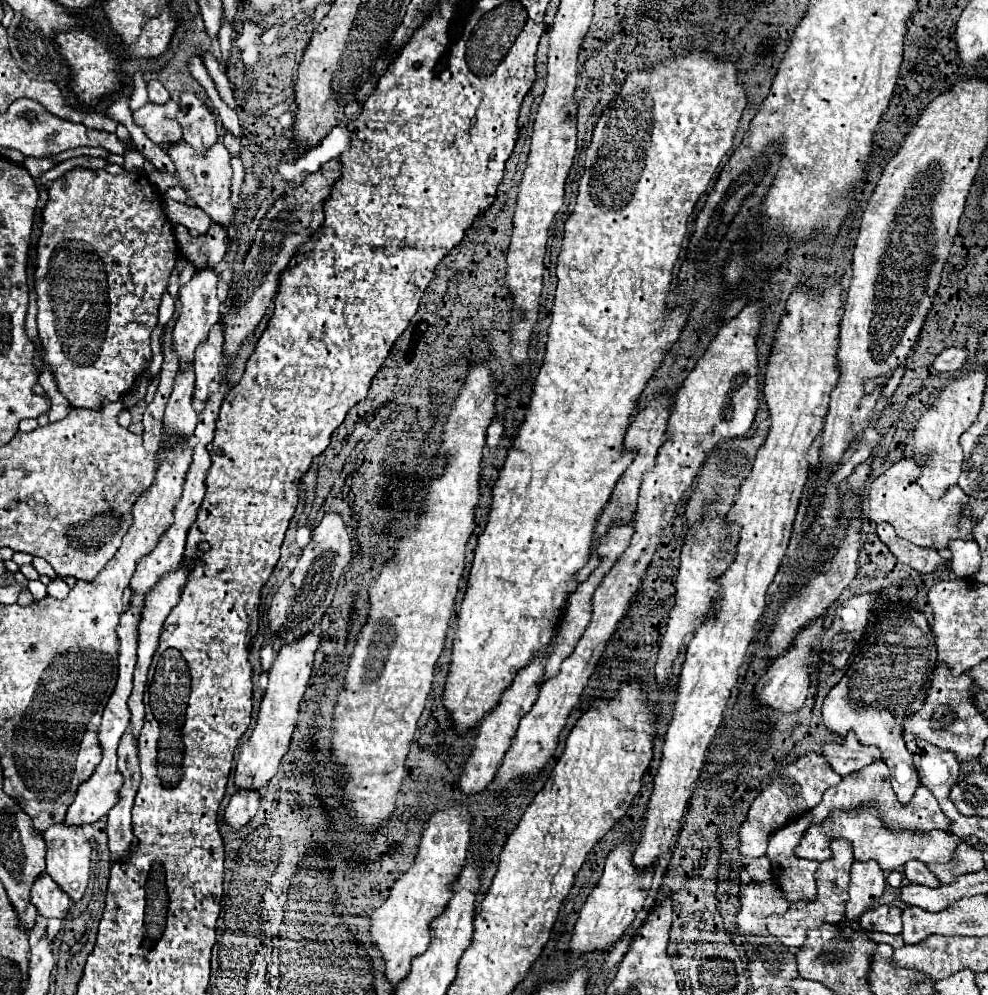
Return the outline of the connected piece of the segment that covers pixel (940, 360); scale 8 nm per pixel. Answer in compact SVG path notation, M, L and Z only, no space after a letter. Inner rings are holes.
M951 347L939 353L939 357L933 361L933 367L937 371L957 371L965 365L965 361L967 361L967 349Z

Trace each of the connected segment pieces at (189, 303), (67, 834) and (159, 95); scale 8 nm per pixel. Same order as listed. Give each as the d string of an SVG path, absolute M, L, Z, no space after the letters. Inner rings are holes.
M203 269L203 271L197 271L193 275L193 279L179 289L179 299L183 303L183 311L181 311L181 317L177 319L177 323L173 327L173 351L179 357L181 369L191 365L197 345L205 343L211 327L219 321L221 301L217 299L217 281L219 281L219 277L215 275L213 269Z
M65 823L51 825L43 833L43 837L47 843L47 869L45 871L53 877L53 881L59 883L59 887L73 901L79 901L89 883L89 859L91 859L91 845L83 833L83 827L69 827Z
M157 79L147 81L147 93L149 93L149 101L153 101L153 103L165 103L165 101L169 101L167 89Z

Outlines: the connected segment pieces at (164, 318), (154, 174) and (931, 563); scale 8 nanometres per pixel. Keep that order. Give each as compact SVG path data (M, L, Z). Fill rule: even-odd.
M165 291L165 293L163 293L161 307L159 307L159 325L157 325L157 327L165 327L165 325L169 323L169 319L173 317L173 311L175 311L173 297L169 295L169 291Z
M179 141L167 149L167 155L171 157L175 171L149 171L147 179L155 191L161 195L173 187L179 185L187 191L187 195L195 201L197 207L201 207L213 223L221 223L221 227L231 227L235 219L235 207L231 205L231 165L229 165L229 151L225 149L223 143L215 143L207 153L197 153L193 151L185 141Z
M889 523L877 525L877 533L879 533L881 541L891 549L891 553L901 563L913 567L919 573L935 573L943 565L943 559L941 559L941 555L935 549L917 547L917 545L905 541L905 539L897 537Z

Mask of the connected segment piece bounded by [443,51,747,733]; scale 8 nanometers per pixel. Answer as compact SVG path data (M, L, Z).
M695 51L687 57L679 57L675 61L667 61L657 65L655 69L641 69L633 71L627 81L623 83L623 89L615 97L615 101L605 109L601 119L597 121L593 129L593 139L591 145L587 147L587 157L585 157L585 171L579 181L579 195L575 209L571 217L565 223L565 237L561 245L561 253L557 257L557 289L555 289L555 301L553 301L553 311L551 311L551 327L547 335L547 353L541 365L541 371L535 379L533 393L531 393L531 403L529 411L525 415L523 425L519 427L513 447L509 449L507 461L499 473L499 479L493 487L493 503L489 511L489 519L485 525L483 535L477 541L475 549L475 559L473 567L469 573L467 581L467 591L461 603L461 609L457 613L459 625L457 625L457 635L453 641L453 653L451 653L451 669L449 677L445 683L445 707L449 709L453 723L457 731L469 731L473 725L477 725L487 711L491 711L497 703L501 693L511 685L513 677L517 675L519 669L523 669L535 655L535 651L543 649L545 643L549 643L553 631L557 625L563 621L565 605L569 591L577 587L573 581L573 573L577 573L585 563L589 561L591 553L591 539L595 535L595 525L597 525L597 515L601 509L607 505L615 483L621 479L625 469L631 465L633 455L623 455L623 437L629 427L629 417L633 415L635 403L647 383L647 379L653 375L653 371L659 367L663 355L669 351L669 347L677 341L685 321L687 313L683 309L669 311L667 309L667 295L669 295L669 285L671 285L671 273L673 265L679 259L681 243L685 239L685 223L689 215L693 213L695 201L705 193L709 181L717 173L717 167L721 159L727 155L733 143L733 133L737 129L739 117L745 109L745 91L737 83L735 77L735 65L731 61L717 61L711 55L705 55L701 51Z

